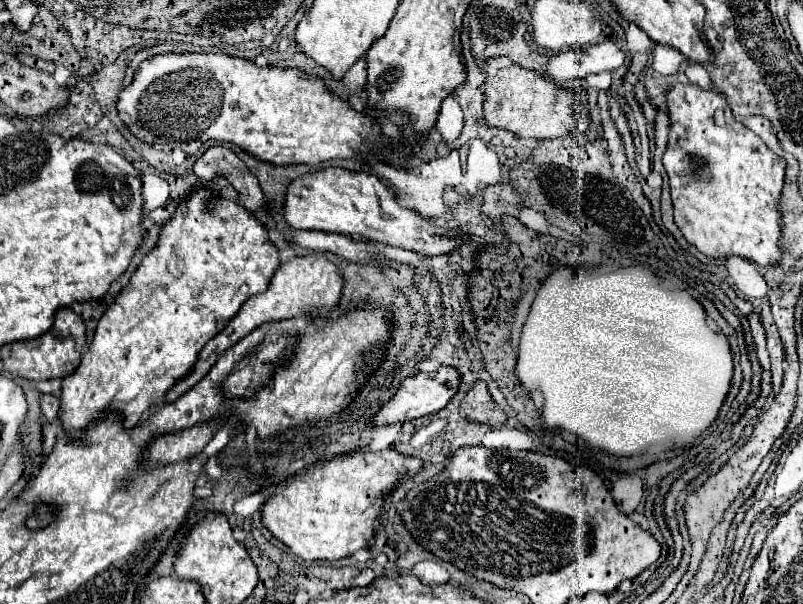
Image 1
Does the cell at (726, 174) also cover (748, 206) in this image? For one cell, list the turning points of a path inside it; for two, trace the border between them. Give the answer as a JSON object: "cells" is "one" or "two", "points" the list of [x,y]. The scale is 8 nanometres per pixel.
{"cells":"one","points":[[729,192]]}

